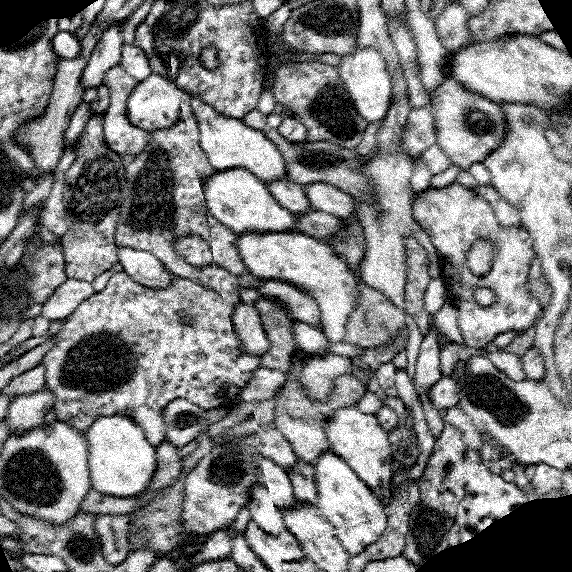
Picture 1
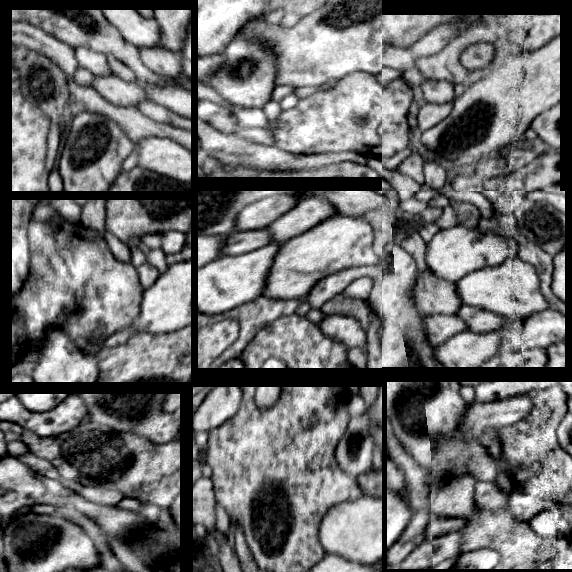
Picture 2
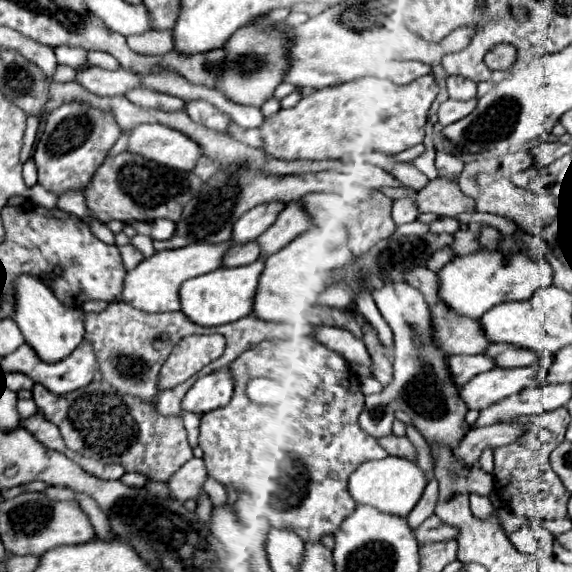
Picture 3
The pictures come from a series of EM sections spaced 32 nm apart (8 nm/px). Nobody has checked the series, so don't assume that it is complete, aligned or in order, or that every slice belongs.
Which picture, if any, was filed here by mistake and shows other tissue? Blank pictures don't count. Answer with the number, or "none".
none

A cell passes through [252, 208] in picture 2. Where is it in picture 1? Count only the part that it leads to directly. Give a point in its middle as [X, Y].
[324, 197]

